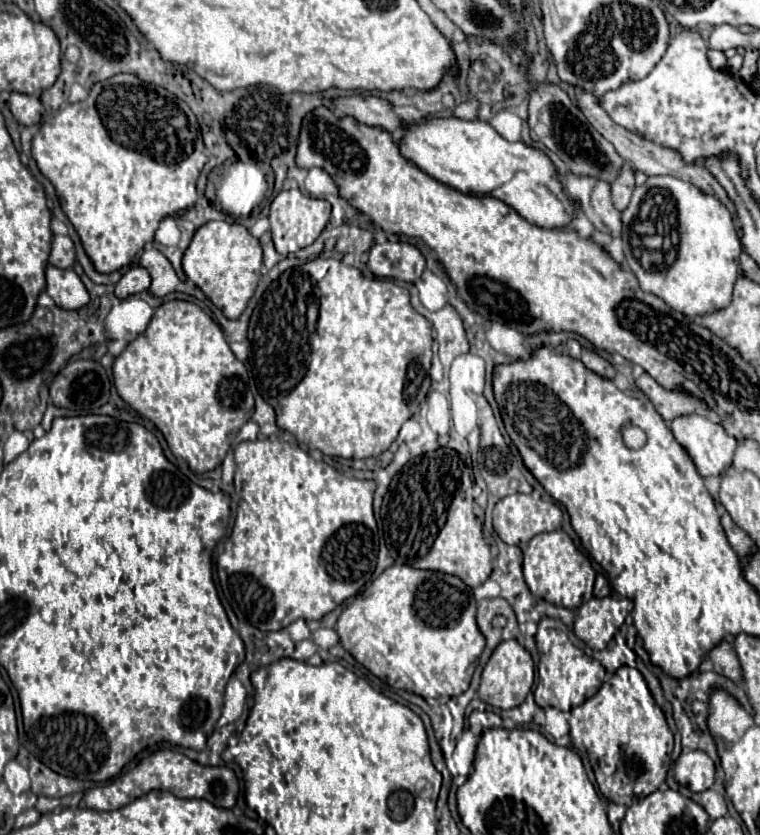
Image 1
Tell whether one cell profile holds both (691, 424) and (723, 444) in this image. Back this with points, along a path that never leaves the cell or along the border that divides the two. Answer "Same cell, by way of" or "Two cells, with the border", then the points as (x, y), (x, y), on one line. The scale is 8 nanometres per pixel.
Same cell, by way of (720, 430)

